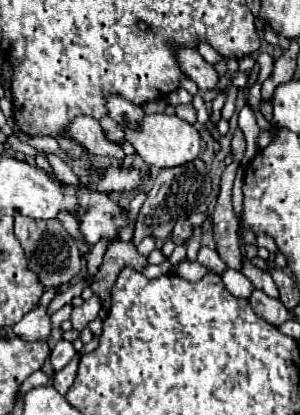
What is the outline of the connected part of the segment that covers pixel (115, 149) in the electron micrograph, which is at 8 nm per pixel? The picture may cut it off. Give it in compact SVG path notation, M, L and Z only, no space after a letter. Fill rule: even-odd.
M75 117L65 129L63 129L73 141L81 143L83 147L87 147L89 151L97 153L97 155L109 155L109 157L117 157L117 159L123 159L125 153L119 145L115 143L109 143L105 137L103 137L103 129L99 125L97 119L93 117Z

